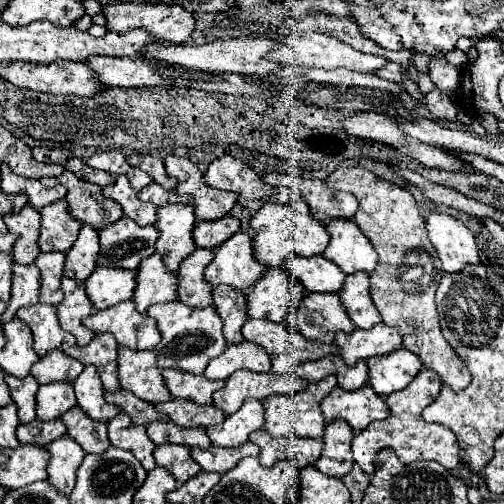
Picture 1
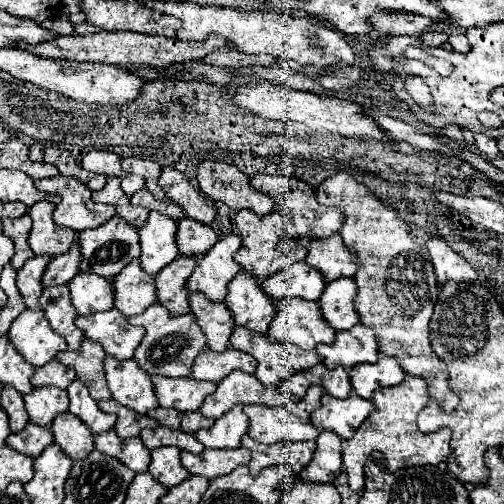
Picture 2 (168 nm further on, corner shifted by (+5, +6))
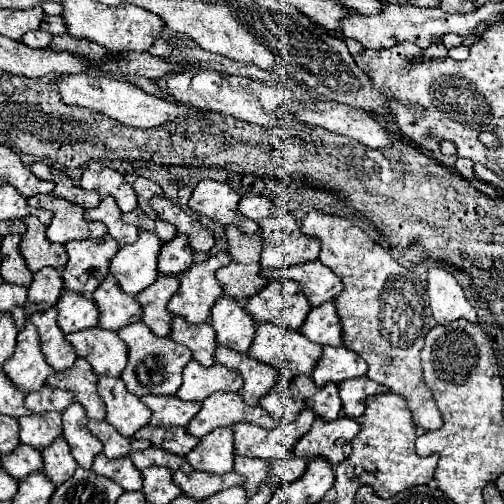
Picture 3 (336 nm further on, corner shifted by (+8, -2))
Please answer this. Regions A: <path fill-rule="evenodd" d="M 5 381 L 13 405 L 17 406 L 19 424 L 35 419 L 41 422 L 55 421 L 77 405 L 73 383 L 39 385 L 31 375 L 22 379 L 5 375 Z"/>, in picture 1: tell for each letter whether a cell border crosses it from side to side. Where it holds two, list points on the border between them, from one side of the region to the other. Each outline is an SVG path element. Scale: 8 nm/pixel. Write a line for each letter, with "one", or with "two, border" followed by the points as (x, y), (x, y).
A: two, border (39, 385), (34, 400), (36, 418)

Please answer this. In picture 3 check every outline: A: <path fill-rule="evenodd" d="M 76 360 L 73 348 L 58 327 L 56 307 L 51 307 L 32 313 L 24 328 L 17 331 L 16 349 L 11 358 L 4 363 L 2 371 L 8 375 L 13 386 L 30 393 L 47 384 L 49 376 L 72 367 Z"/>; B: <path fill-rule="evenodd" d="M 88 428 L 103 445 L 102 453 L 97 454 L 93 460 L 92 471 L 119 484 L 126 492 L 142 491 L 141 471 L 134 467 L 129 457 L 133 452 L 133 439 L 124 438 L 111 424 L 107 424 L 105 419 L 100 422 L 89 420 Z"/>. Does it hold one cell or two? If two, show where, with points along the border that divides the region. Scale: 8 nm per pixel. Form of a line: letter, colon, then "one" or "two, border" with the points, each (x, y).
A: two, border (29, 318), (29, 321), (36, 329), (39, 348), (44, 360), (55, 372)
B: two, border (102, 453), (109, 458), (128, 456)

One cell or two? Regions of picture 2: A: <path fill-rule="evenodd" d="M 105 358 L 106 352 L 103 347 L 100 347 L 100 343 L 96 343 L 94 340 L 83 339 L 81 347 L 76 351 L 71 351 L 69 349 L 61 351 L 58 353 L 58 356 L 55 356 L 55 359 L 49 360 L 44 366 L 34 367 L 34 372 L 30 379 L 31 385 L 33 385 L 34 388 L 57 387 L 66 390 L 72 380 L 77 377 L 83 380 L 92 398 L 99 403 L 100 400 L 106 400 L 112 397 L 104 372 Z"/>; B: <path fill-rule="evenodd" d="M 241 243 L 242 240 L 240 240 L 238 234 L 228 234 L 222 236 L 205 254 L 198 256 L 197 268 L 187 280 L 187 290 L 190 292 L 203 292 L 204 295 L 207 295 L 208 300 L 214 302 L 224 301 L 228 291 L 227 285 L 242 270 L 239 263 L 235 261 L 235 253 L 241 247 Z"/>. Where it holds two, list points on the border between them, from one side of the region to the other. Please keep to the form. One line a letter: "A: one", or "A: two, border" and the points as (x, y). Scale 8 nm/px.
A: two, border (55, 359), (69, 366), (76, 376)
B: one

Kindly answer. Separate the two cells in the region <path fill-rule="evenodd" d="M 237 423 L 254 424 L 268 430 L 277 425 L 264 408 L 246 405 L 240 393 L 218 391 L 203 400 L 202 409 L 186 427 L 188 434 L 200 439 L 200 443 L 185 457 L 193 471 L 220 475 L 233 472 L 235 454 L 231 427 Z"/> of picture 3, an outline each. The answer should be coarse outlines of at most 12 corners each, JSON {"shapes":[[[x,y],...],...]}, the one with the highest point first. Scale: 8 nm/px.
{"shapes":[[[218,391],[203,400],[186,432],[202,439],[237,423],[277,425],[240,393]],[[220,427],[185,457],[193,471],[234,467],[233,430]]]}

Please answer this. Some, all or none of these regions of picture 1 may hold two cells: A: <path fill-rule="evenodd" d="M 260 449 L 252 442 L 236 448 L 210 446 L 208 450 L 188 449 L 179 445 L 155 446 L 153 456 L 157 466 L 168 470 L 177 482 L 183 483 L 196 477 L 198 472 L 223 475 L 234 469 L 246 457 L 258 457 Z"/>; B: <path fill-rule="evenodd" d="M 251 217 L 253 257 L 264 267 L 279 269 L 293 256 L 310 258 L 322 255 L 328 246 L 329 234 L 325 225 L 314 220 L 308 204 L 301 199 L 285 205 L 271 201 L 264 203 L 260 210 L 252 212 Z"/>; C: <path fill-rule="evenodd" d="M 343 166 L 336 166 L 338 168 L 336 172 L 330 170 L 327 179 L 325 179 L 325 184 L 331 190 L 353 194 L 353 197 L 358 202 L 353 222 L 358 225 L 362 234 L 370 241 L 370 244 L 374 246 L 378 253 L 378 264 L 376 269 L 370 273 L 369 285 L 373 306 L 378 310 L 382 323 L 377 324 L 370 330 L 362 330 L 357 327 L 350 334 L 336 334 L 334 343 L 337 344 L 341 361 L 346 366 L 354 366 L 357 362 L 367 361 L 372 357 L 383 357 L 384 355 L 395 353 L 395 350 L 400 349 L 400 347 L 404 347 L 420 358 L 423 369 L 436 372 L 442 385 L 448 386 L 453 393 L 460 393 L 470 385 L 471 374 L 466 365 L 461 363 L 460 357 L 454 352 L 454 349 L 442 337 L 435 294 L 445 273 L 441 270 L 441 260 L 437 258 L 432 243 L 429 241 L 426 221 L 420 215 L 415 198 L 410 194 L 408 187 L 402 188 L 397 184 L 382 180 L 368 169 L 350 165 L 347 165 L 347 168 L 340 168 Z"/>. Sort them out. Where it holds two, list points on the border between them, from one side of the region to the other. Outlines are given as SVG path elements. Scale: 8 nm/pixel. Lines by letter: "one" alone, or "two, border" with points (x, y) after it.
A: two, border (190, 449), (189, 454), (191, 458), (201, 470)
B: one
C: two, border (382, 323), (391, 325), (397, 331), (401, 338), (402, 346)

